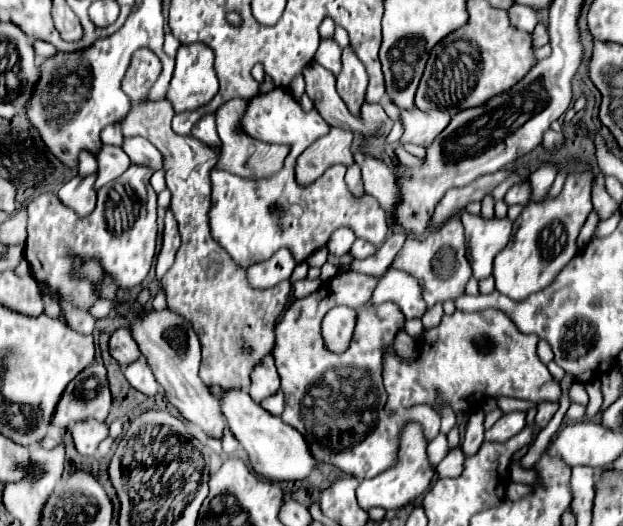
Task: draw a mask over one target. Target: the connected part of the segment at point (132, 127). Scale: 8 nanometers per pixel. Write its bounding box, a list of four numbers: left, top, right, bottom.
[122,48,290,388]

